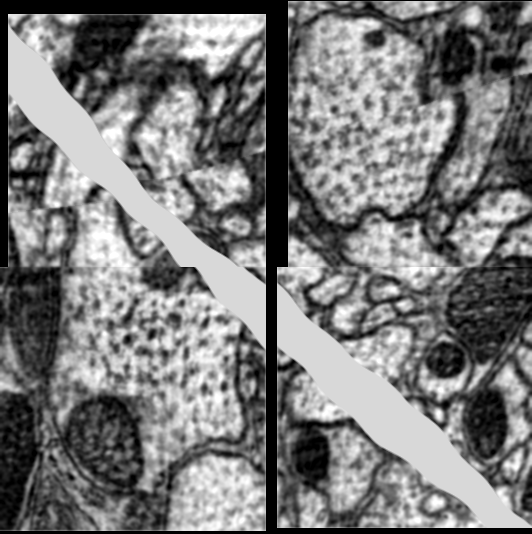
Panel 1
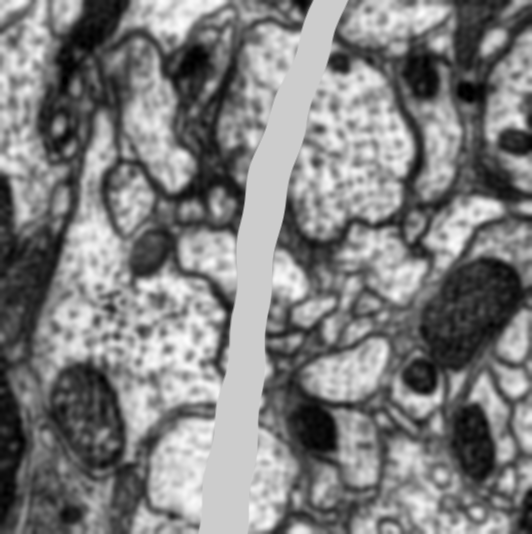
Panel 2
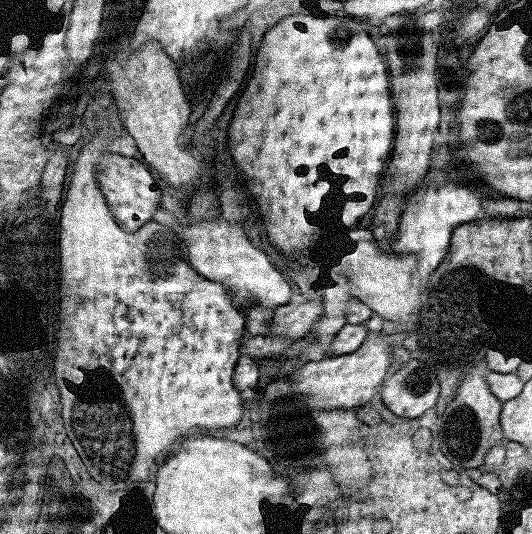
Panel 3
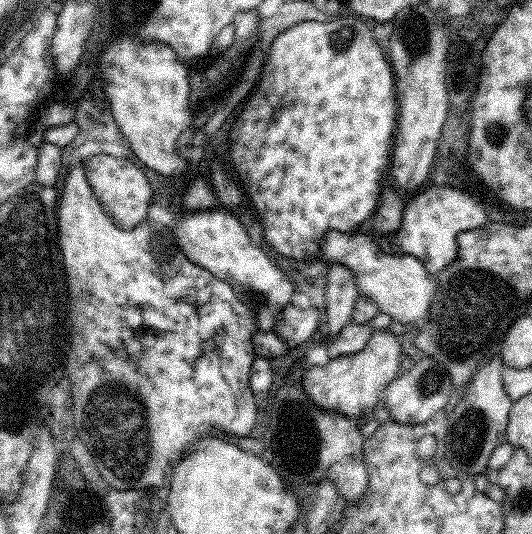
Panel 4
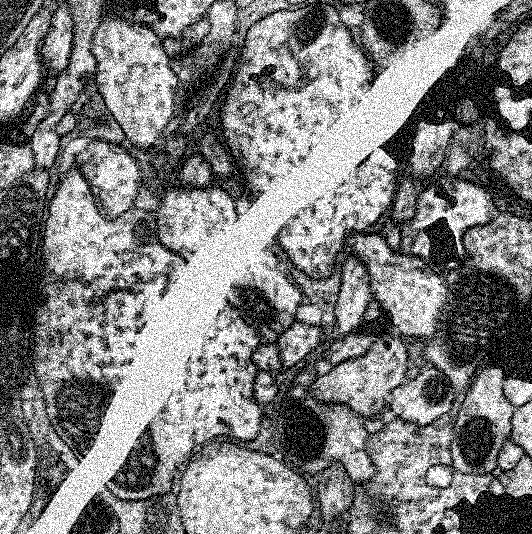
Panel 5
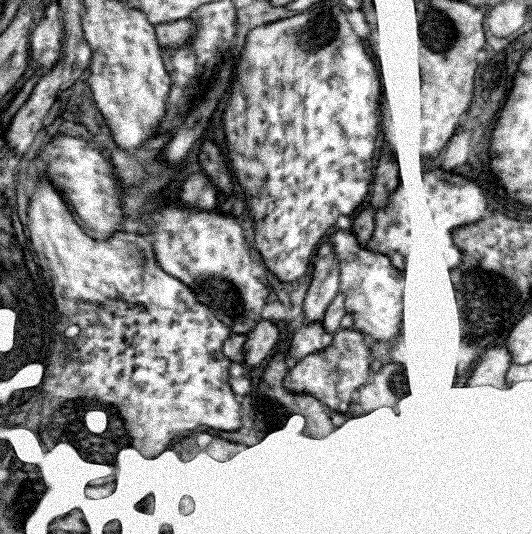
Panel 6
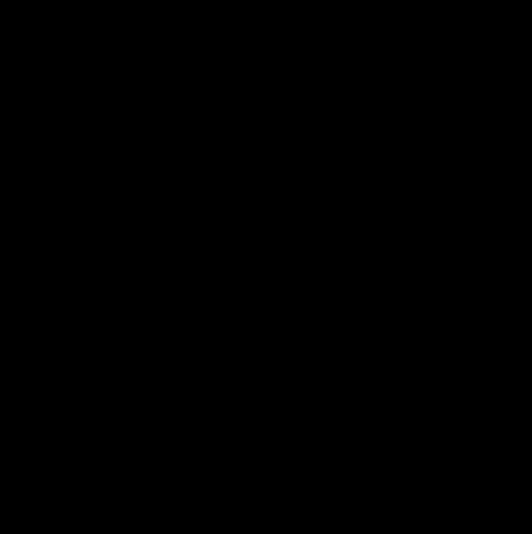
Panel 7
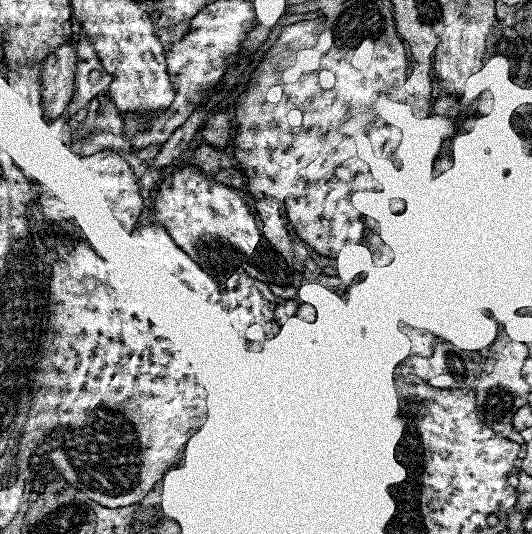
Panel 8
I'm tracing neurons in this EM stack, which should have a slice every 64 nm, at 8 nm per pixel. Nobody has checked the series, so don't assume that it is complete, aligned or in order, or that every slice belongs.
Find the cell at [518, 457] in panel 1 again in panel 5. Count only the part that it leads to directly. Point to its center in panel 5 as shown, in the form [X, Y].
[510, 454]

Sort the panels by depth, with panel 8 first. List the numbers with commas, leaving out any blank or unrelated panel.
8, 6, 5, 4, 3, 2, 1

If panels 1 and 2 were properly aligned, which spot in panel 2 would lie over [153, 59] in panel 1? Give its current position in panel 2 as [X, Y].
[130, 46]

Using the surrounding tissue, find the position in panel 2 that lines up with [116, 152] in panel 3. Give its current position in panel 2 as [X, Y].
[115, 157]

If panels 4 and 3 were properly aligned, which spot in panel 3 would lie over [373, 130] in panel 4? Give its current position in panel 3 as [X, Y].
[373, 125]

